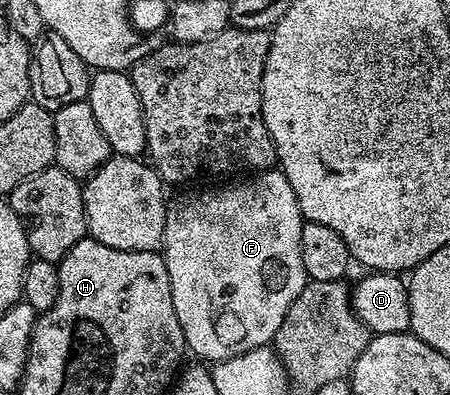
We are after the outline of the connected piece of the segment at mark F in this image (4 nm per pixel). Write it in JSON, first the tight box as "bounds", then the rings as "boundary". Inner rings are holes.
{"bounds":[162,169,308,364],"boundary":[[[281,169],[263,170],[261,174],[246,176],[235,182],[238,182],[235,186],[206,190],[203,194],[192,195],[191,198],[178,198],[175,202],[173,199],[166,207],[166,227],[162,240],[168,276],[172,284],[172,304],[176,308],[176,316],[180,320],[180,328],[184,332],[189,353],[207,358],[202,360],[210,364],[226,362],[229,358],[269,347],[276,332],[282,327],[288,308],[298,299],[308,281],[304,272],[304,260],[300,260],[300,232],[304,219],[300,212],[300,204],[296,204],[296,192],[292,192],[292,184],[288,184]]]}

